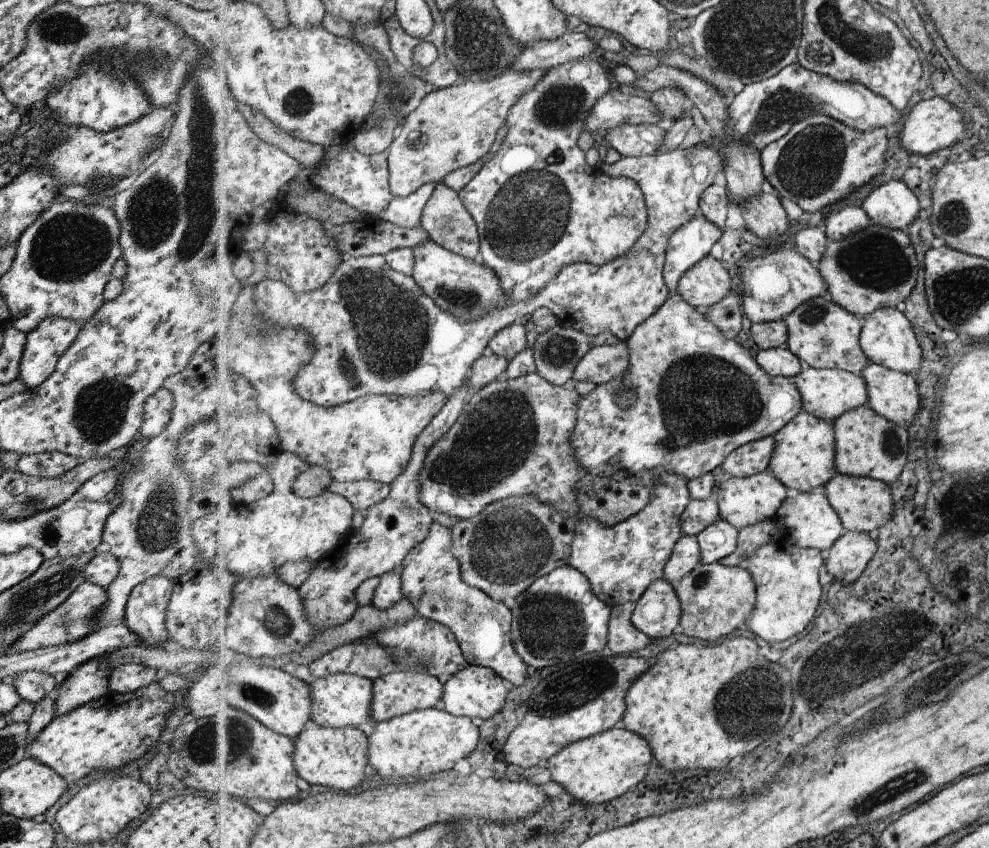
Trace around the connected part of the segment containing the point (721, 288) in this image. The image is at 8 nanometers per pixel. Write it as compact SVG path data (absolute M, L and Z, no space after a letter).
M708 254L680 278L678 291L689 304L703 310L733 290L731 281L737 282L734 270Z

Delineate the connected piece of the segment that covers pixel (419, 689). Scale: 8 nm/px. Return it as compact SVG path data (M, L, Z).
M413 671L389 673L374 680L374 699L372 715L376 722L388 721L416 710L425 710L431 707L440 707L444 695L444 680L427 671Z

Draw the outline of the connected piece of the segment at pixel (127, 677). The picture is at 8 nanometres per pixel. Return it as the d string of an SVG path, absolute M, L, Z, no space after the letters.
M123 663L111 670L108 676L108 690L119 694L132 694L158 679L161 671L153 667Z

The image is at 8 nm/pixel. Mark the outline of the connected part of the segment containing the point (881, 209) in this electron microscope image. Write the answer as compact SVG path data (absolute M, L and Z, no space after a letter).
M887 179L865 198L861 205L873 224L890 229L907 230L920 215L920 198L902 180Z

